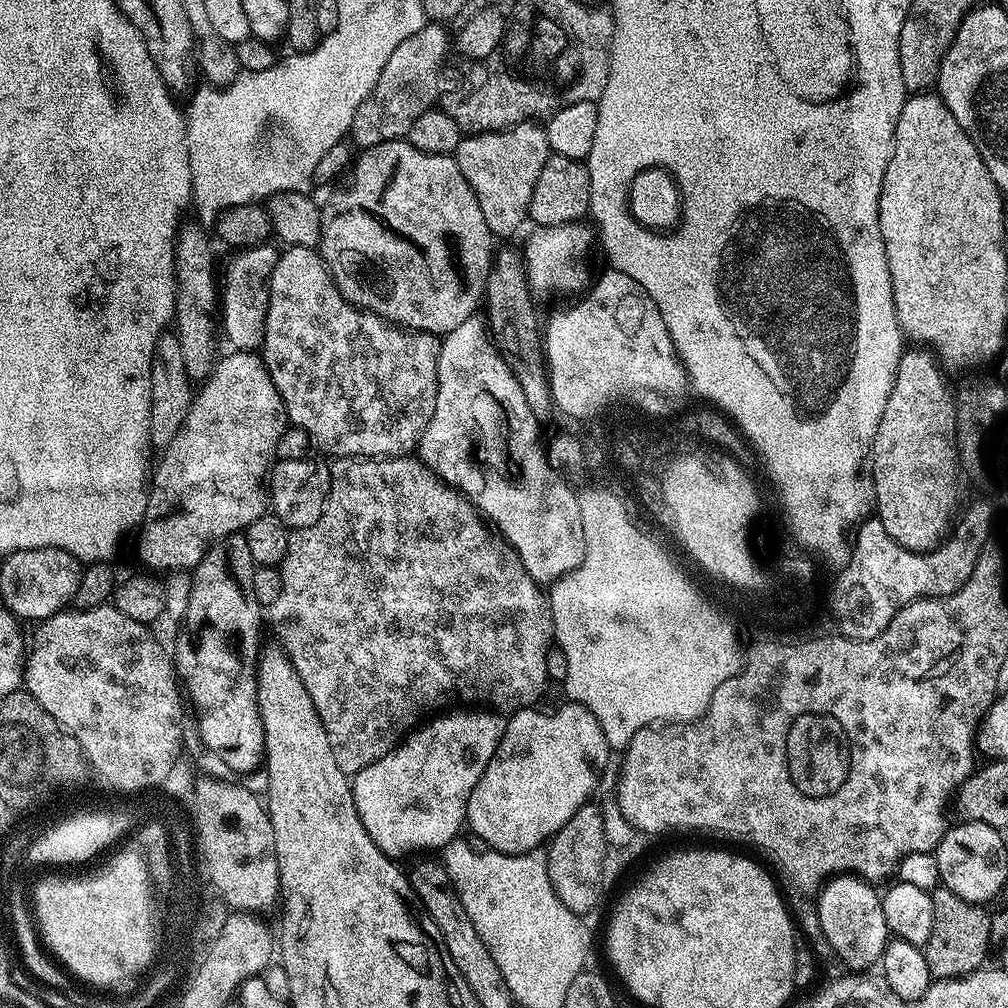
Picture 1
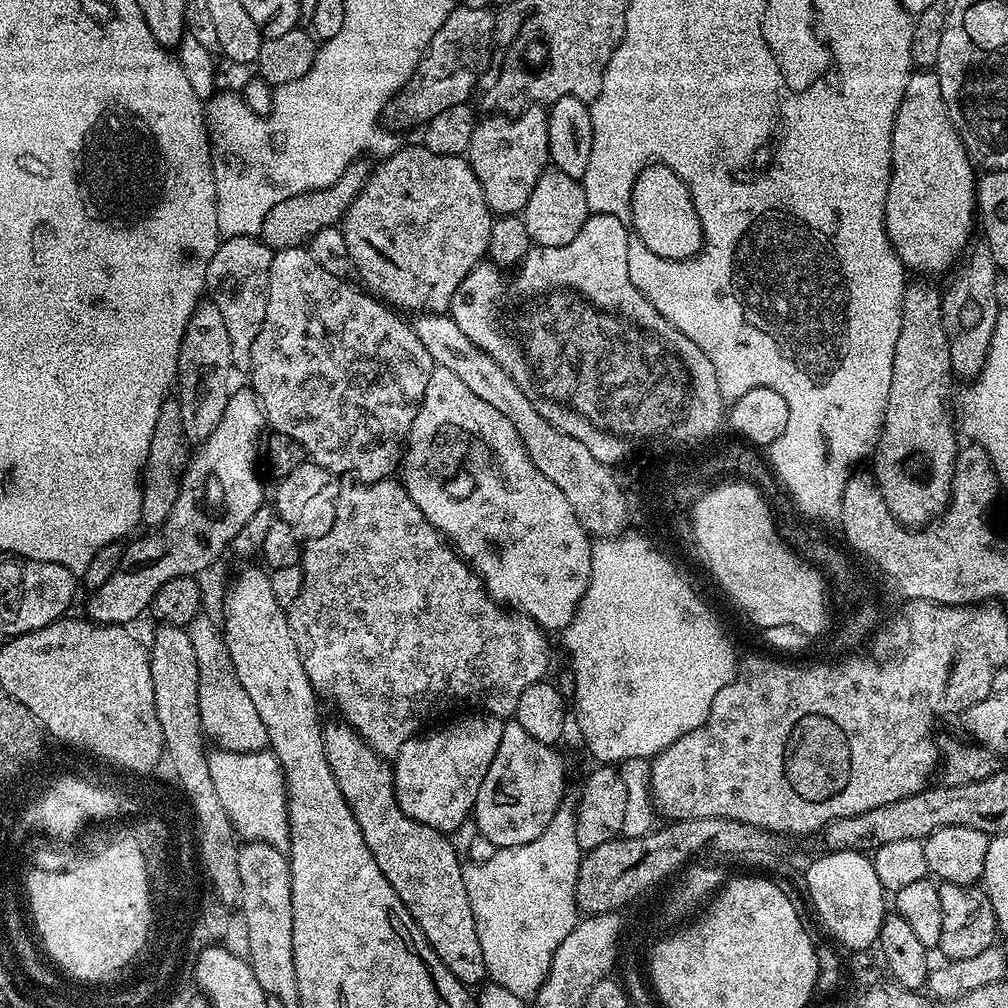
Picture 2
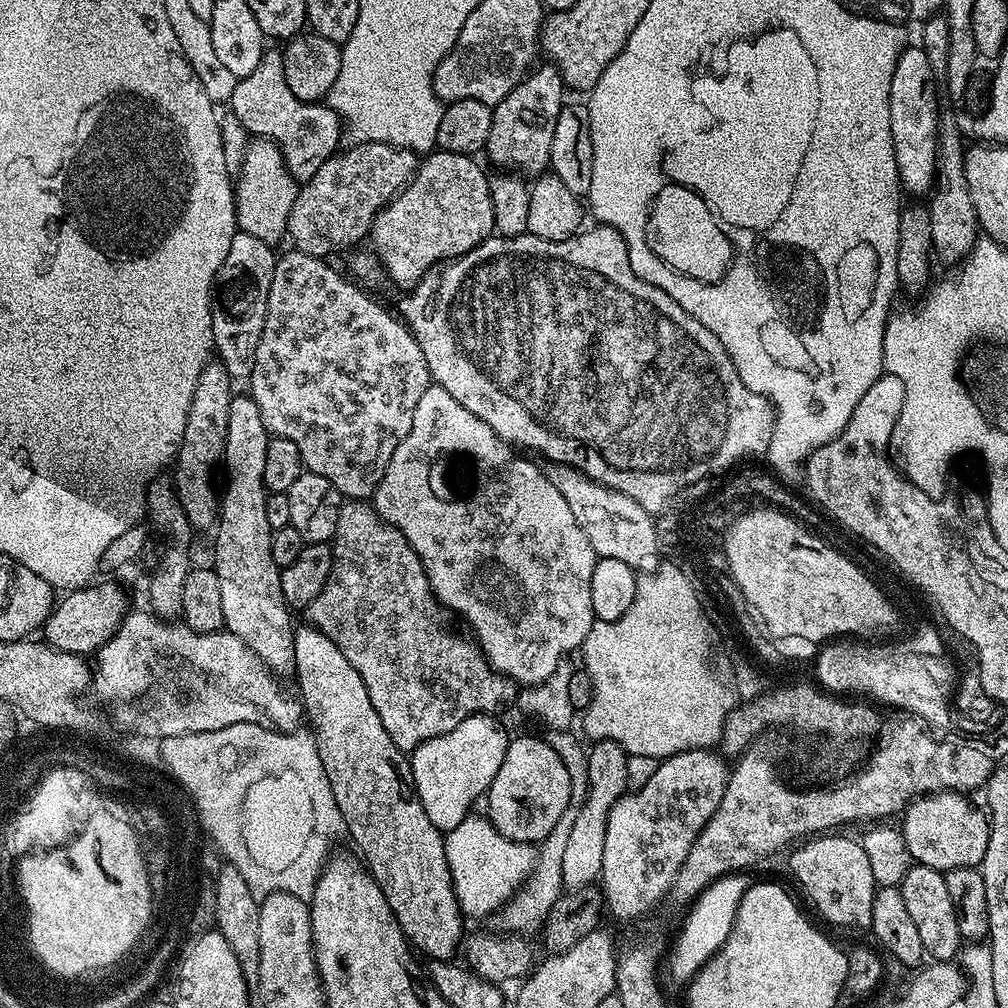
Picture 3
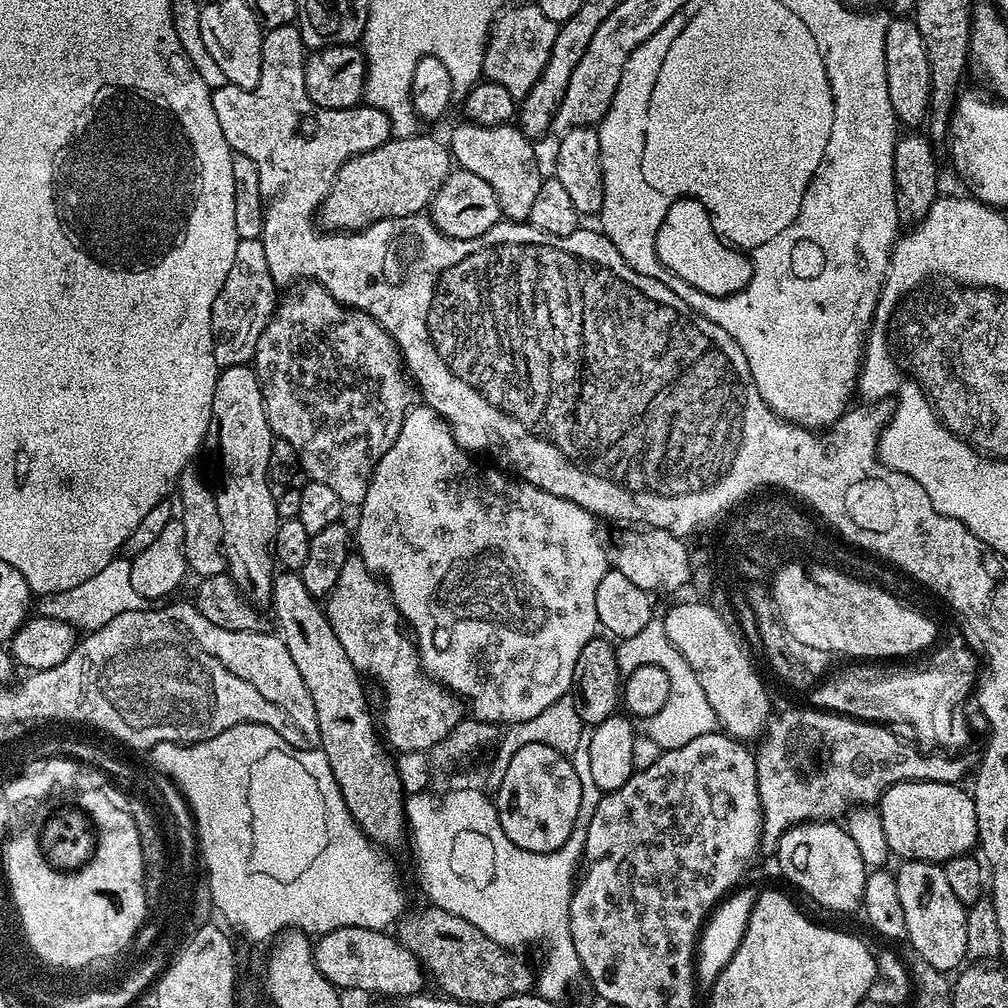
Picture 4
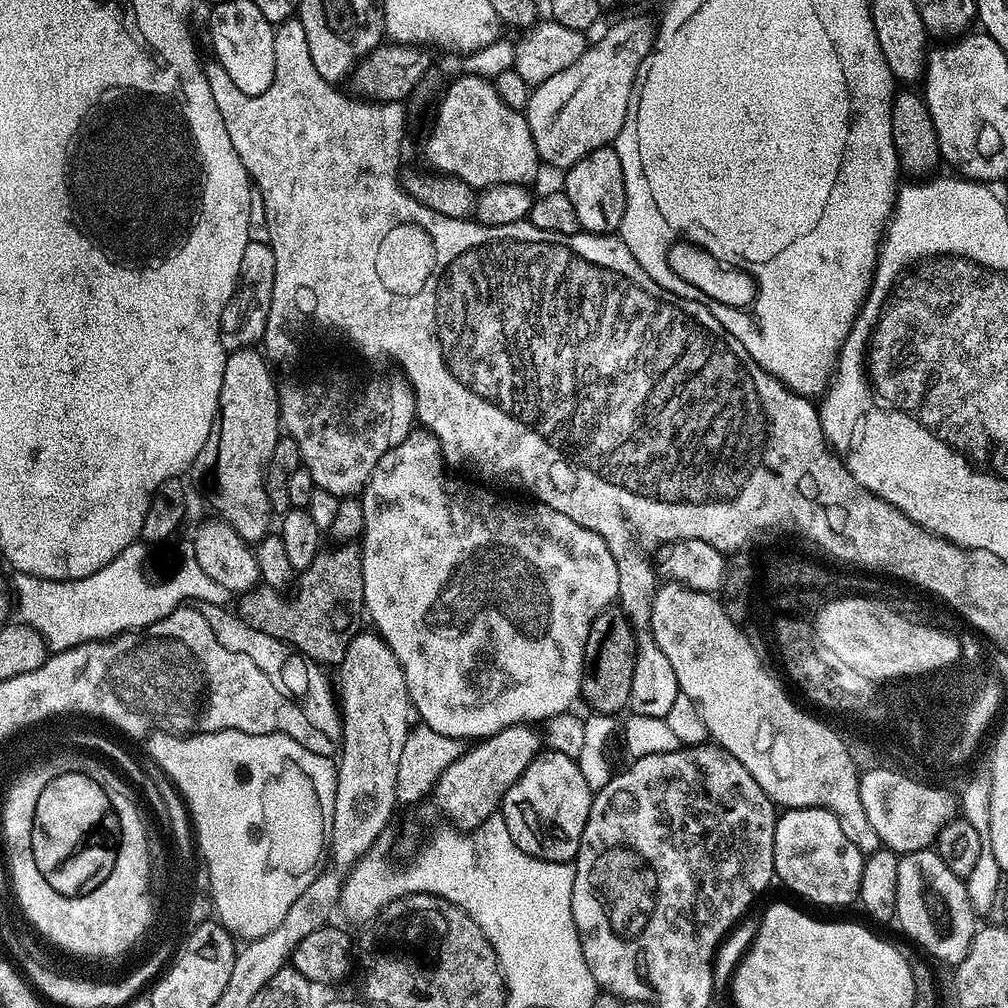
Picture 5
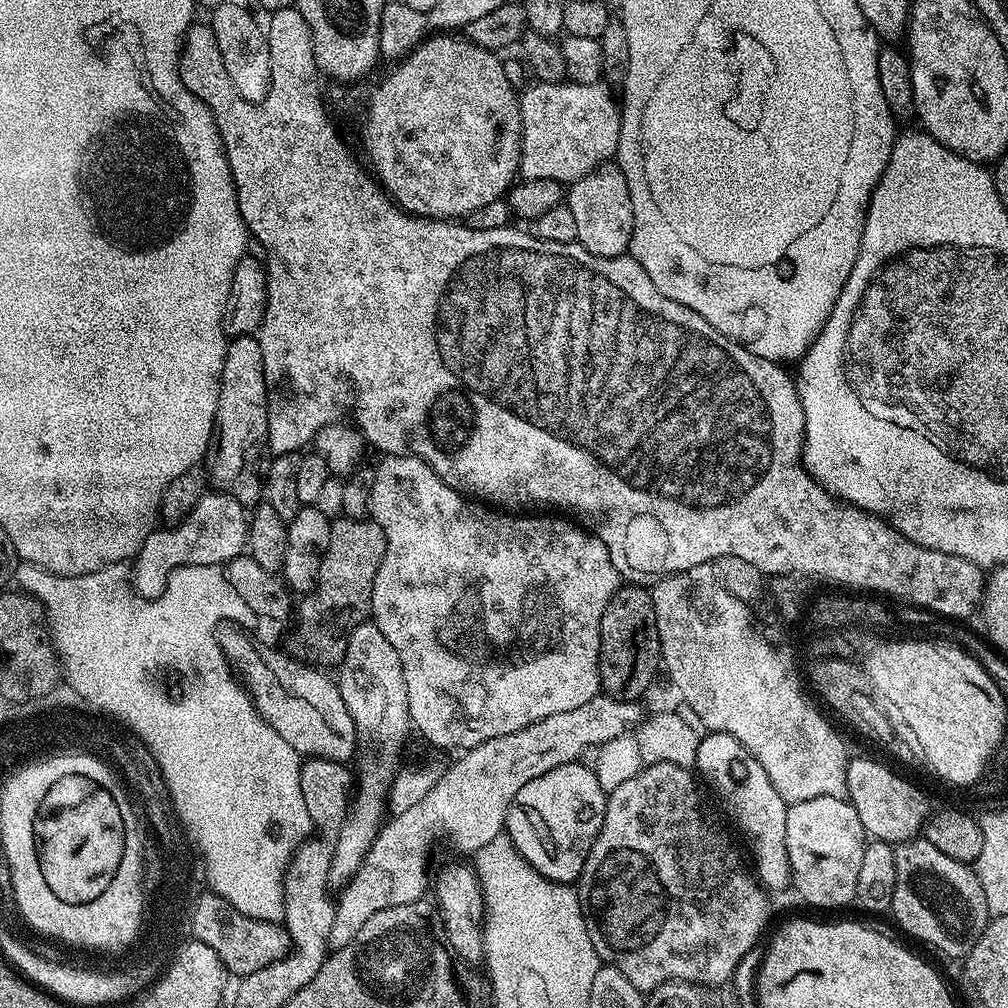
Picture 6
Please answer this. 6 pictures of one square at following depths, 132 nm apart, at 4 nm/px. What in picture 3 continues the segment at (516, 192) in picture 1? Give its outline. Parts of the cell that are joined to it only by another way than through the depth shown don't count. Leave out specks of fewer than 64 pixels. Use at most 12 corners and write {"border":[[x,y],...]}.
{"border":[[551,62],[494,105],[486,156],[535,178],[551,165],[566,85]]}

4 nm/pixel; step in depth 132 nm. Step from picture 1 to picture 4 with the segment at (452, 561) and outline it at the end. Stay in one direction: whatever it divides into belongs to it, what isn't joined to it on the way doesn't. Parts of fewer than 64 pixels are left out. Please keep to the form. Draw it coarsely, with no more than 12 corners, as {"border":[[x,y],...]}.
{"border":[[349,555],[326,597],[342,650],[384,691],[382,732],[425,751],[461,697],[420,667],[387,583]]}

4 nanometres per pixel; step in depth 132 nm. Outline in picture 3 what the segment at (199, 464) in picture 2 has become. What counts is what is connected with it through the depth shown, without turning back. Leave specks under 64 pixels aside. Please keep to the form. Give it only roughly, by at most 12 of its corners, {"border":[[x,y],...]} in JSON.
{"border":[[116,584],[55,601],[42,629],[52,648],[100,651],[130,611]]}

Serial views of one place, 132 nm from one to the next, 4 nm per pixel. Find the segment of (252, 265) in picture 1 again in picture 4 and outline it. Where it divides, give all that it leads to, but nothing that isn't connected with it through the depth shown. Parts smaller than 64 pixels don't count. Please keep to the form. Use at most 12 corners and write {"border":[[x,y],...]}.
{"border":[[237,239],[212,307],[221,369],[253,363],[278,285],[263,239]]}

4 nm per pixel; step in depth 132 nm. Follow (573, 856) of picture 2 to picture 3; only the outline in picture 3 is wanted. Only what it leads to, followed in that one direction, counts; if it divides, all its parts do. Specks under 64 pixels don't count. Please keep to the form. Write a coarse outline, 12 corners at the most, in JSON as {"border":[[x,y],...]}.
{"border":[[572,730],[548,745],[570,774],[570,802],[523,890],[500,909],[505,933],[539,933],[562,894],[562,857],[588,793],[588,754]]}

